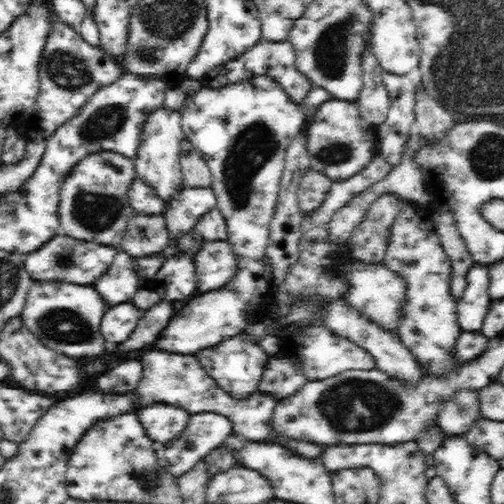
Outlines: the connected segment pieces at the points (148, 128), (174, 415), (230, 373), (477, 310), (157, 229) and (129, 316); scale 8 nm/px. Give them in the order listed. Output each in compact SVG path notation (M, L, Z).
M166 107L150 109L145 114L145 120L141 122L140 145L137 146L134 159L137 176L148 183L164 202L172 202L174 196L185 188L179 161L184 138L181 114L175 109Z
M154 403L136 408L139 420L143 422L148 437L155 444L172 443L180 439L187 430L192 414L178 405Z
M240 332L236 336L226 337L225 340L218 342L214 348L200 349L196 356L206 374L214 378L216 384L236 400L246 400L250 398L251 393L259 392L257 382L260 380L260 368L264 368L264 350L256 346L258 343L254 341L254 336L251 336L251 333Z
M475 262L466 274L466 290L457 299L457 321L463 332L480 332L490 304L489 267Z
M135 213L128 222L128 230L124 232L122 243L118 248L143 260L168 247L169 235L168 224L165 224L162 214Z
M120 303L108 308L102 319L100 332L108 342L122 342L136 328L144 312L133 303Z

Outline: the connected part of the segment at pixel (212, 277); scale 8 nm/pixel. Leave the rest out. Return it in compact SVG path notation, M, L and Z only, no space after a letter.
M207 241L196 258L198 292L210 292L230 282L237 268L237 258L226 241Z

